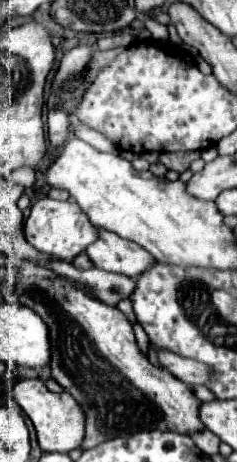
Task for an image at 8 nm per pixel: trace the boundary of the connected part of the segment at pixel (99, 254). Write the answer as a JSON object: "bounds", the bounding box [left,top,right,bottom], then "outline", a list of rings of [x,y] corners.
{"bounds":[86,229,154,279],"outline":[[[98,229],[98,239],[88,245],[86,255],[90,257],[94,267],[112,273],[124,273],[132,279],[138,277],[138,273],[146,271],[146,267],[150,267],[150,261],[154,259],[134,241],[122,239],[108,229]]]}

